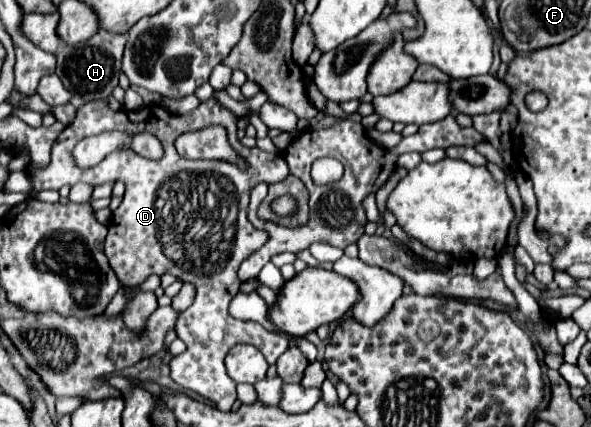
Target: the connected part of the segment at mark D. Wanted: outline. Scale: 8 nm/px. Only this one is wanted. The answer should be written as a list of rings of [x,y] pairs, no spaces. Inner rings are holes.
[[[215,94],[201,102],[189,114],[171,114],[163,106],[145,106],[141,110],[109,110],[103,100],[87,102],[77,110],[75,120],[59,134],[51,148],[51,160],[47,166],[27,168],[27,176],[33,184],[29,198],[35,198],[41,190],[59,190],[63,184],[87,182],[91,186],[103,184],[107,180],[123,180],[127,190],[123,202],[113,212],[109,234],[105,240],[105,256],[117,278],[125,284],[141,284],[149,274],[173,274],[183,282],[193,282],[197,286],[195,302],[179,316],[175,326],[177,336],[187,344],[187,350],[171,360],[171,378],[185,390],[193,390],[203,398],[209,398],[219,410],[231,410],[235,402],[235,382],[227,376],[223,358],[239,342],[253,344],[261,348],[269,364],[289,348],[289,338],[265,330],[259,322],[233,318],[229,304],[239,292],[237,268],[267,242],[267,232],[257,230],[249,218],[249,194],[259,182],[279,182],[287,176],[287,162],[283,156],[263,152],[259,148],[245,148],[237,138],[239,118],[219,104]],[[207,124],[223,124],[227,130],[229,143],[235,150],[247,150],[247,162],[255,170],[257,178],[251,180],[237,166],[221,160],[187,160],[176,152],[175,141],[179,134],[203,128]],[[101,130],[149,130],[157,132],[165,146],[161,160],[147,160],[135,152],[121,150],[109,154],[95,168],[79,168],[71,150],[79,140],[91,132]]]

